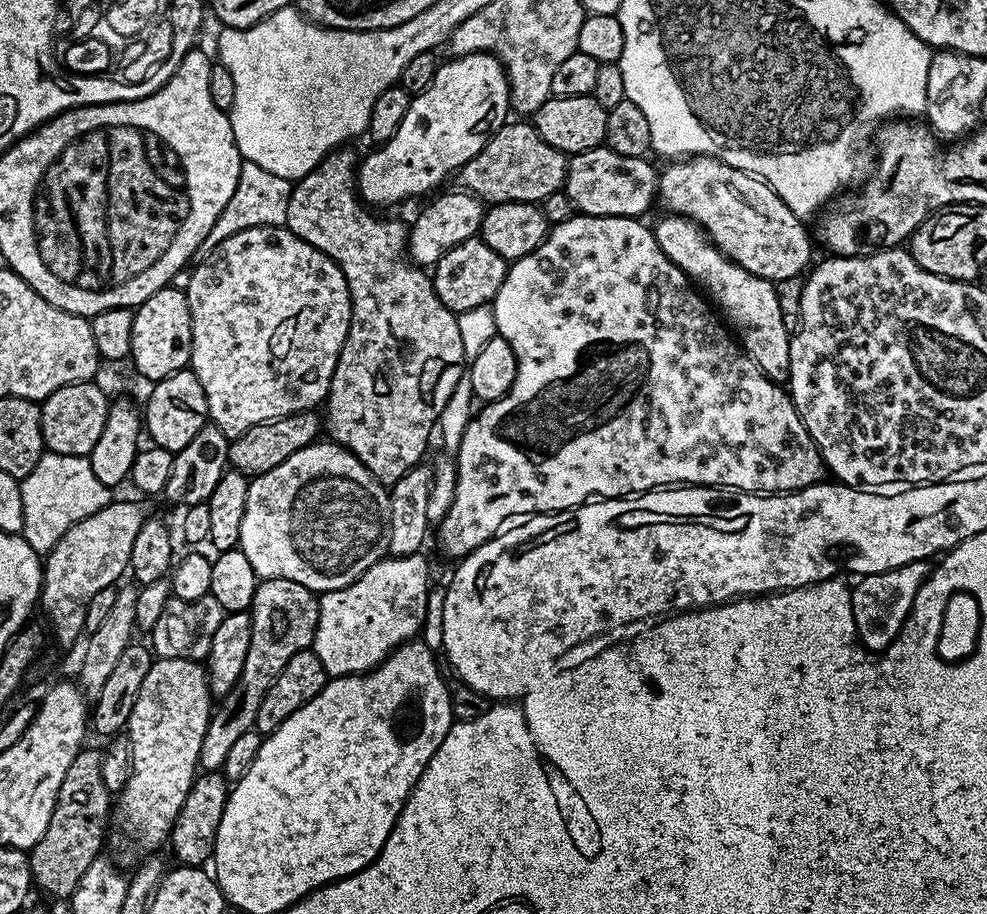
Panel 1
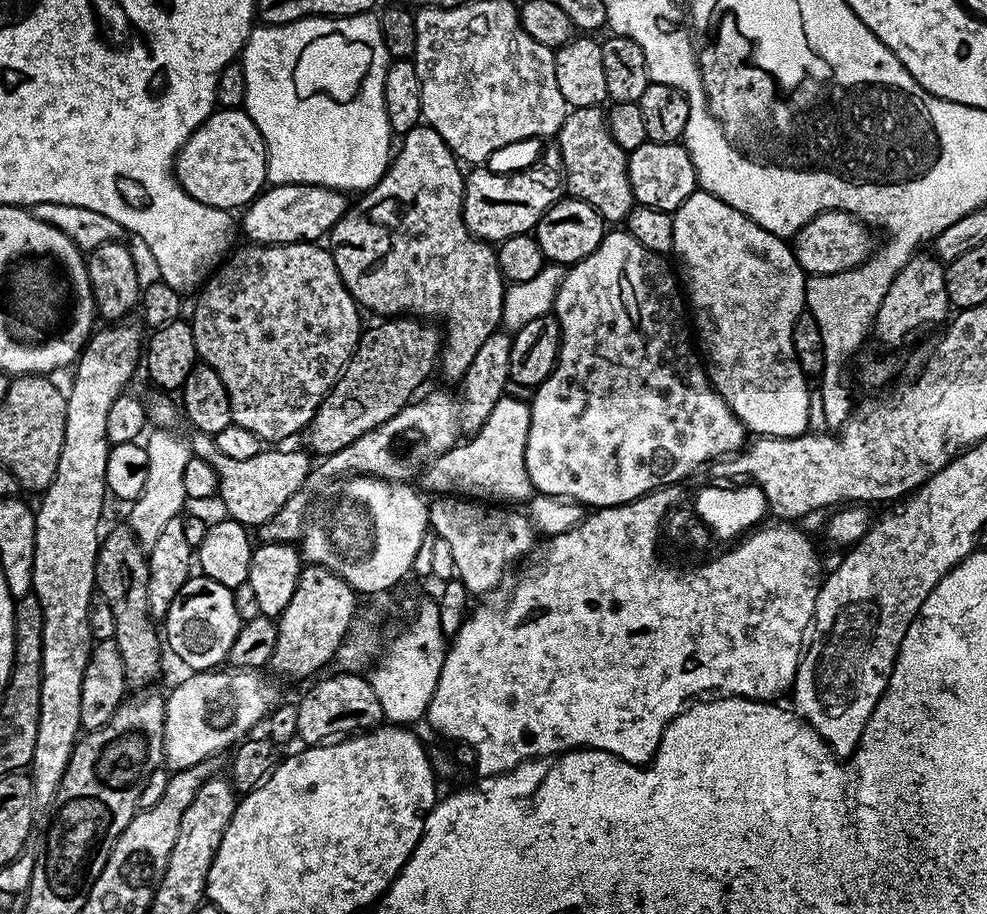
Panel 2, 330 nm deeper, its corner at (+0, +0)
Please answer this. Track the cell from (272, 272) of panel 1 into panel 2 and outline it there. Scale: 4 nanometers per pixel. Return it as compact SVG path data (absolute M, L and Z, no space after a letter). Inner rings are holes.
M249 243L248 248L237 247L221 263L220 267L204 281L195 297L196 309L190 315L194 346L197 357L216 371L218 378L222 378L222 386L226 386L226 394L230 398L232 423L242 426L255 434L261 442L268 440L284 440L287 436L303 433L314 418L318 406L324 401L328 391L336 384L341 372L348 364L356 344L360 340L362 323L360 324L361 309L352 295L346 290L342 278L338 274L338 266L334 266L334 258L327 247L319 243L311 244L254 244Z

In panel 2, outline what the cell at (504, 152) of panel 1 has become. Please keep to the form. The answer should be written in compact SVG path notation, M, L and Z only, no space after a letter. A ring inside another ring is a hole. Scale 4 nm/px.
M571 109L560 127L558 147L564 163L567 195L594 206L594 210L598 210L598 214L609 225L616 226L628 219L636 204L628 173L628 153L612 137L605 109Z

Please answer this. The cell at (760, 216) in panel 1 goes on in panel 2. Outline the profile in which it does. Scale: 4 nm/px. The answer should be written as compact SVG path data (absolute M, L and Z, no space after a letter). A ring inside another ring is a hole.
M820 212L806 226L802 226L794 237L796 260L809 277L834 275L850 271L869 260L874 251L873 229L857 216L848 212Z

